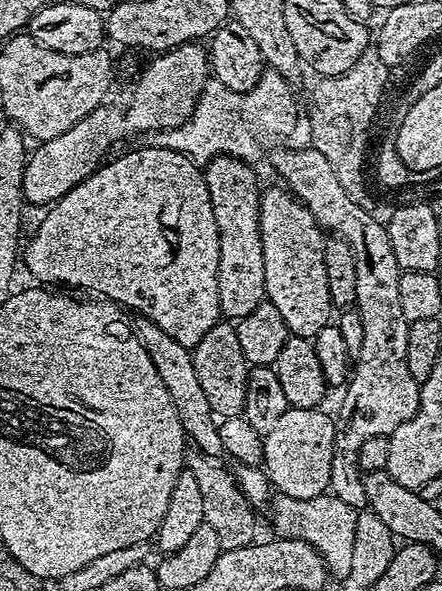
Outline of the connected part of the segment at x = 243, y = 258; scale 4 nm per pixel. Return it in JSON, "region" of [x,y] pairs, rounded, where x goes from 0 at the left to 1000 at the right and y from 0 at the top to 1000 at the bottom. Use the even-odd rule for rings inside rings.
{"region":[[[493,262],[468,271],[459,305],[473,320],[482,367],[495,396],[495,440],[491,442],[491,489],[495,531],[507,541],[538,543],[563,536],[581,516],[604,503],[600,489],[600,428],[586,379],[586,333],[590,315],[577,298],[579,284],[523,262]]]}

